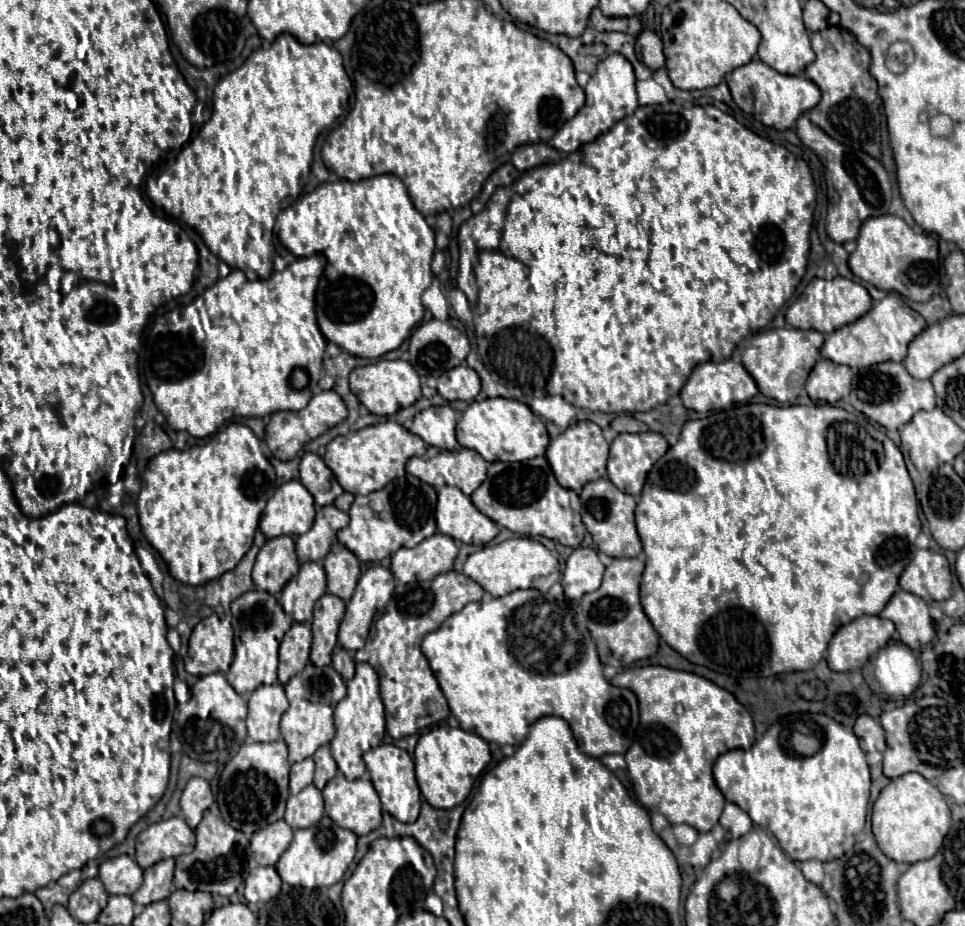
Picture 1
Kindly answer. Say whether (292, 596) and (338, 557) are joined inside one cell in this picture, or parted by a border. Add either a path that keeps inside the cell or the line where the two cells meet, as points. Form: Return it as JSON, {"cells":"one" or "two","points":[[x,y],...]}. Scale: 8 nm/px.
{"cells":"two","points":[[321,562],[323,569],[326,573],[328,592]]}

